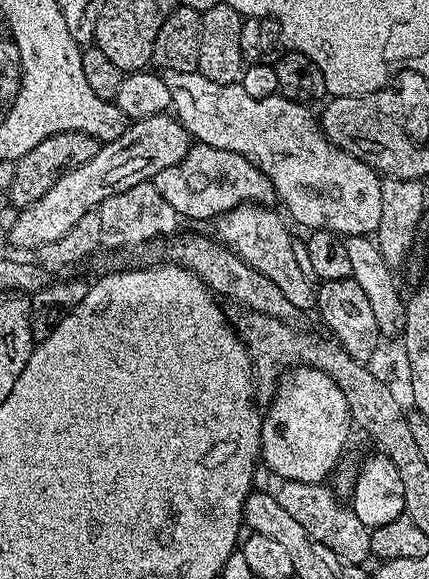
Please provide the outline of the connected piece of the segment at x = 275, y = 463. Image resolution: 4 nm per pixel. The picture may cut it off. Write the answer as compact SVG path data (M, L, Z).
M297 366L281 376L284 377L276 388L276 397L262 416L260 455L263 463L268 463L269 470L280 476L281 481L323 484L348 444L348 431L354 428L346 394L342 394L330 374L311 366Z

